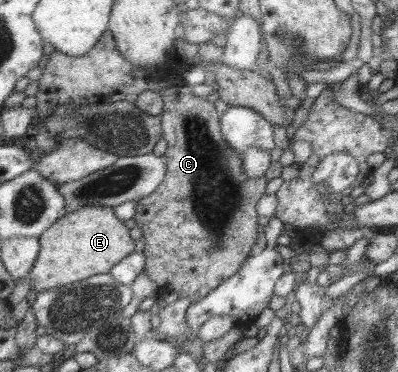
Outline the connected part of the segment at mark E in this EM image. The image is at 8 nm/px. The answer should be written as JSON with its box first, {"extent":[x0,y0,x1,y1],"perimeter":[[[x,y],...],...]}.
{"extent":[27,207,133,293],"perimeter":[[[82,207],[61,216],[39,237],[39,250],[27,273],[32,293],[82,281],[87,277],[108,274],[108,270],[133,251],[129,229],[114,216],[110,207]]]}

